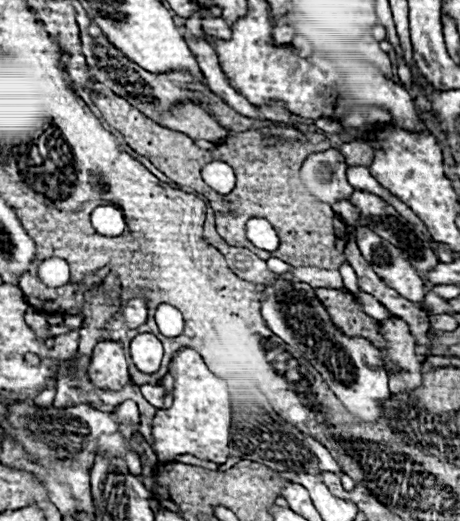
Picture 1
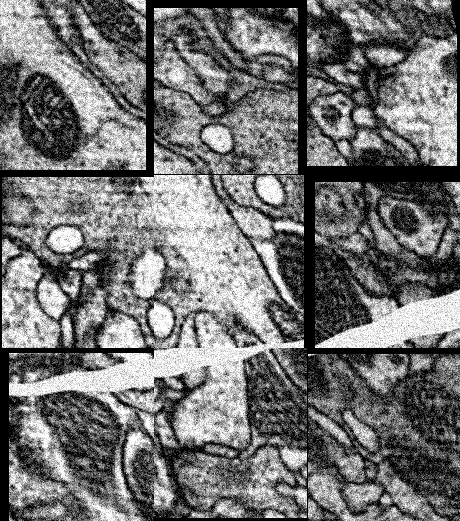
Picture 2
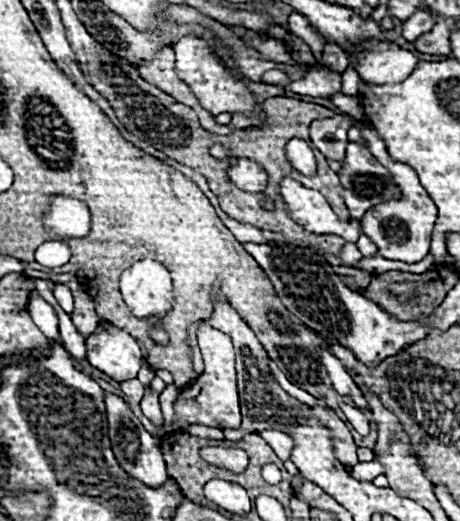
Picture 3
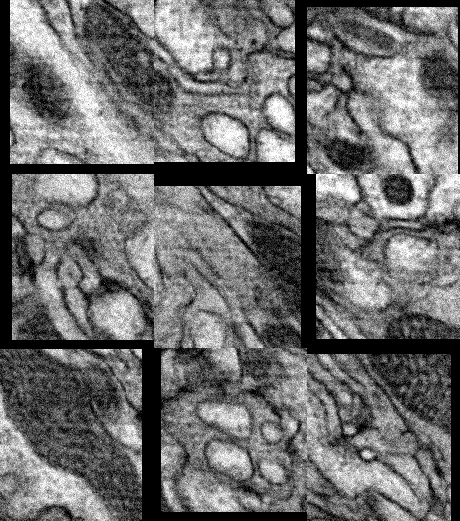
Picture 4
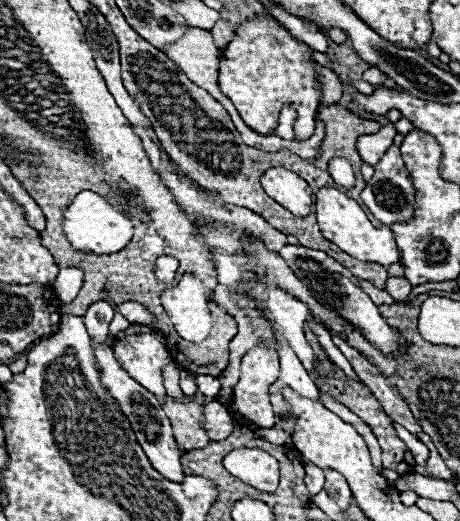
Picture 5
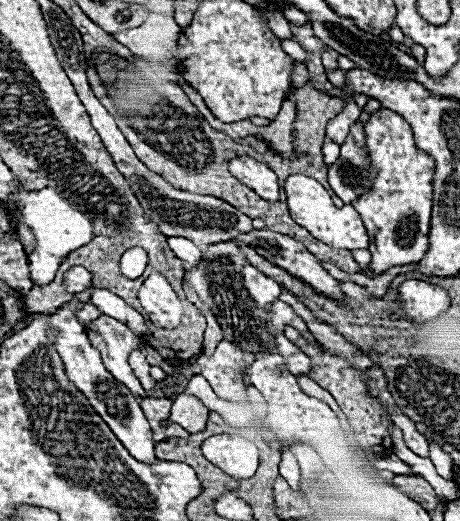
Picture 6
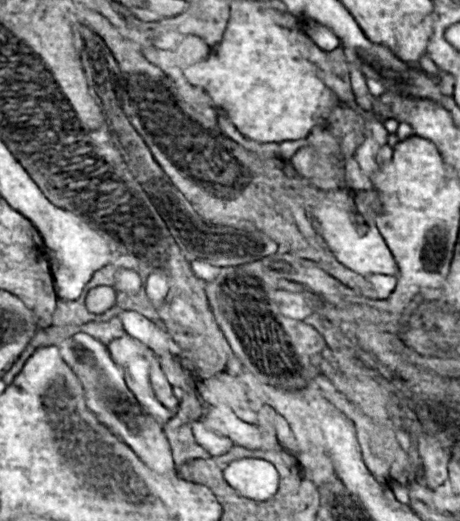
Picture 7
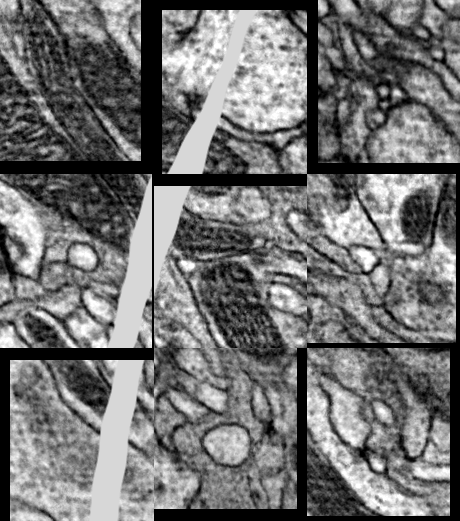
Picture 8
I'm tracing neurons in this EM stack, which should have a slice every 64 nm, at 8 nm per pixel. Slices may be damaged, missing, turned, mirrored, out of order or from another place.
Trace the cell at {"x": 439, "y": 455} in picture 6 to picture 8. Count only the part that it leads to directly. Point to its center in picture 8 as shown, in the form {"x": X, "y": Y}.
{"x": 444, "y": 431}

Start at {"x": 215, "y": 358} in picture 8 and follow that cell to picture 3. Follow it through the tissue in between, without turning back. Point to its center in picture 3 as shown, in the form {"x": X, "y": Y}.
{"x": 314, "y": 453}

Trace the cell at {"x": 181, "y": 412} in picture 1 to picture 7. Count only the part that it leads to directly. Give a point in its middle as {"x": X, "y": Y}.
{"x": 224, "y": 388}

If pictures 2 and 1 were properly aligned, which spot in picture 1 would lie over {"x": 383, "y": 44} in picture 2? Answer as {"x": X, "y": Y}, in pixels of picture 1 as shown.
{"x": 377, "y": 99}

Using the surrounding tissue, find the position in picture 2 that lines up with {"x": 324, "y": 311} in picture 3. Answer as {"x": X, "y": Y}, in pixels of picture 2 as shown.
{"x": 337, "y": 312}

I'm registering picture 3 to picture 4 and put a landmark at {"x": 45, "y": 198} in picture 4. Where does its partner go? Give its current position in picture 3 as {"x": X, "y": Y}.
{"x": 41, "y": 235}

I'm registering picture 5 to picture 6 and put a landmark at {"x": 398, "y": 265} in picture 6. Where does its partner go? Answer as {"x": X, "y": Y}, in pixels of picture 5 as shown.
{"x": 428, "y": 284}

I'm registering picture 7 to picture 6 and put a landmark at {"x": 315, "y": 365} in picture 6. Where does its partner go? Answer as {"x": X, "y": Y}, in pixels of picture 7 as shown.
{"x": 338, "y": 390}

